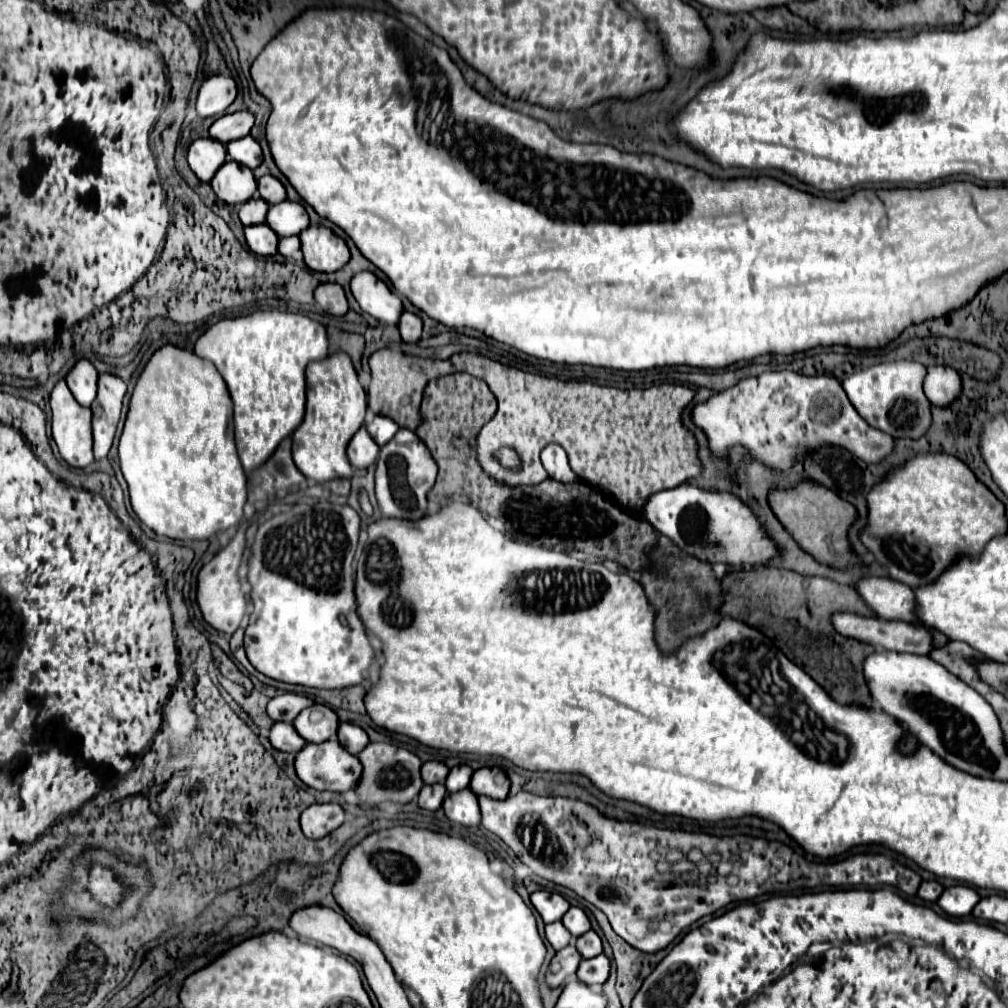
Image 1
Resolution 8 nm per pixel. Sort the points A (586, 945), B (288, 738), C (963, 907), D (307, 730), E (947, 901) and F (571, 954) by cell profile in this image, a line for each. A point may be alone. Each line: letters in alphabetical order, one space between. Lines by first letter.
A
B
C E
D
F

